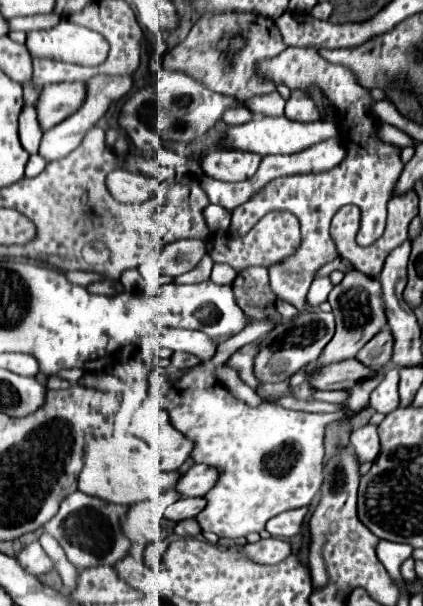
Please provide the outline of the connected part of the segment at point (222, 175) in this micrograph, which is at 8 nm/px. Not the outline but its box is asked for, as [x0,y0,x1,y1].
[202,151,260,181]

